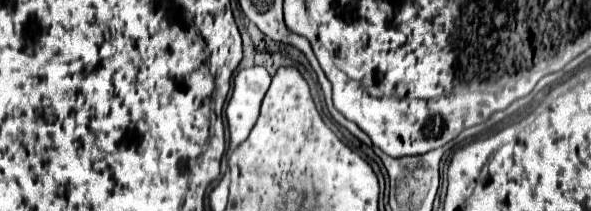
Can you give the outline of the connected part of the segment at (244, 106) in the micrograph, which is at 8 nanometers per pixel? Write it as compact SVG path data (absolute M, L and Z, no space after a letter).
M255 65L243 69L235 77L235 89L227 105L229 123L229 153L247 137L259 117L259 105L271 85L271 75L265 67Z

